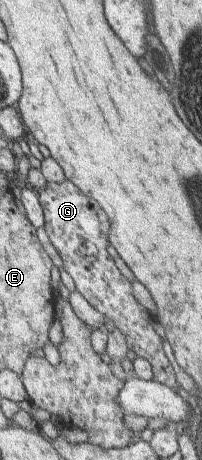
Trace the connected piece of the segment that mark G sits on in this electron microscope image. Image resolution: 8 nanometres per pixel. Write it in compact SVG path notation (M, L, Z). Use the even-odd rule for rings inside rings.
M70 179L61 183L47 182L45 188L34 187L44 211L45 225L50 242L62 258L66 272L74 279L76 291L98 313L110 318L136 357L145 359L152 365L154 381L174 388L178 392L175 372L162 347L162 338L152 326L153 317L136 301L132 294L132 284L125 278L108 253L110 221L97 200L79 190Z

